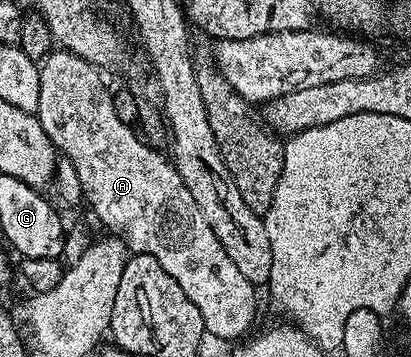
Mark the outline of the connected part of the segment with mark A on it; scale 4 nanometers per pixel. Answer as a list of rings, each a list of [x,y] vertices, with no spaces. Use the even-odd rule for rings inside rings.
[[[64,49],[54,50],[45,56],[40,69],[39,105],[35,112],[37,120],[57,146],[58,152],[74,167],[80,194],[84,201],[86,199],[93,206],[98,221],[110,227],[113,230],[110,232],[123,237],[130,252],[155,257],[159,265],[163,265],[163,269],[179,281],[179,289],[183,289],[191,305],[199,309],[199,317],[203,317],[208,334],[230,341],[248,336],[249,326],[257,315],[257,295],[253,292],[256,291],[255,285],[247,281],[247,277],[239,273],[235,261],[227,257],[227,249],[223,249],[219,237],[215,237],[211,225],[207,225],[207,217],[199,213],[199,205],[195,205],[191,189],[183,185],[183,177],[179,177],[172,162],[166,156],[164,159],[159,153],[161,151],[150,146],[136,131],[137,136],[130,124],[119,121],[110,88],[105,88],[101,80],[102,72],[86,59],[80,59]]]

